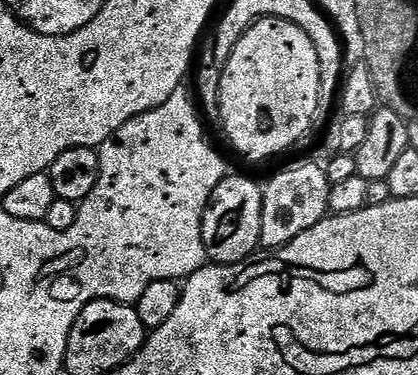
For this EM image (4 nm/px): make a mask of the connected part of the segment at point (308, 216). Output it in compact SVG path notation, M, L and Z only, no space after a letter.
M299 164L296 168L287 168L279 172L268 184L262 185L260 245L267 250L278 250L297 234L305 234L317 222L327 219L329 215L329 194L332 181L327 180L327 172L319 164Z

